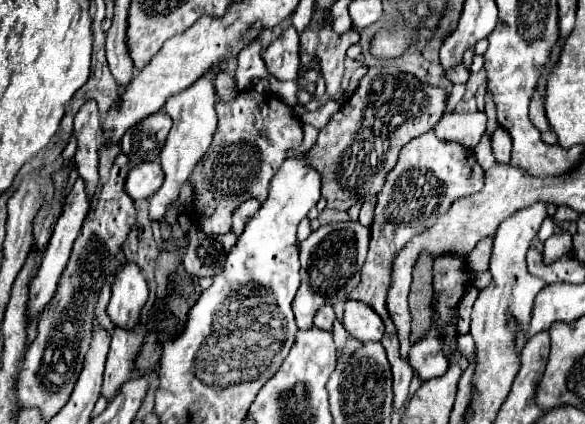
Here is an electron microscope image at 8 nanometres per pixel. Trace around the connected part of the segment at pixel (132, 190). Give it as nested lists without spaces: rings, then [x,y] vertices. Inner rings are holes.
[[[143,162],[129,170],[125,180],[125,192],[129,190],[129,196],[133,200],[149,198],[153,192],[157,192],[163,184],[163,170],[159,162]]]

